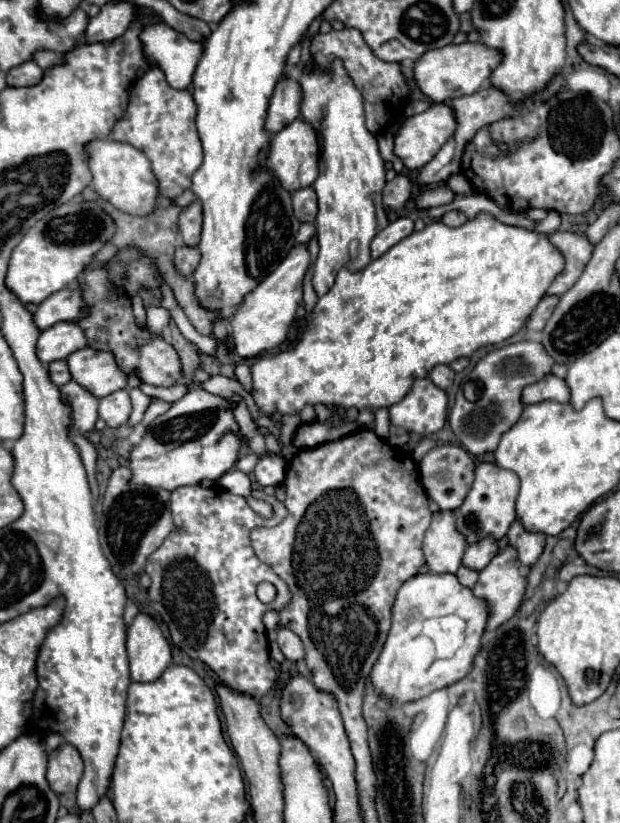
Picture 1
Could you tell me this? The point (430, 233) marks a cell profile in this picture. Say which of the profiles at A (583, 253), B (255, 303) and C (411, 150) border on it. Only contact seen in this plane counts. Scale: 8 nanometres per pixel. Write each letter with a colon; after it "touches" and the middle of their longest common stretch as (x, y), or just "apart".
A: touches (563, 264)
B: touches (265, 352)
C: apart

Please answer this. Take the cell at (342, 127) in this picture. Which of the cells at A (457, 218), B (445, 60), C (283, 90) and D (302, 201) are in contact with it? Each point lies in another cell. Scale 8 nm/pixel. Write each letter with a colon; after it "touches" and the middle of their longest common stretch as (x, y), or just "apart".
A: apart
B: apart
C: touches (301, 96)
D: touches (317, 203)

